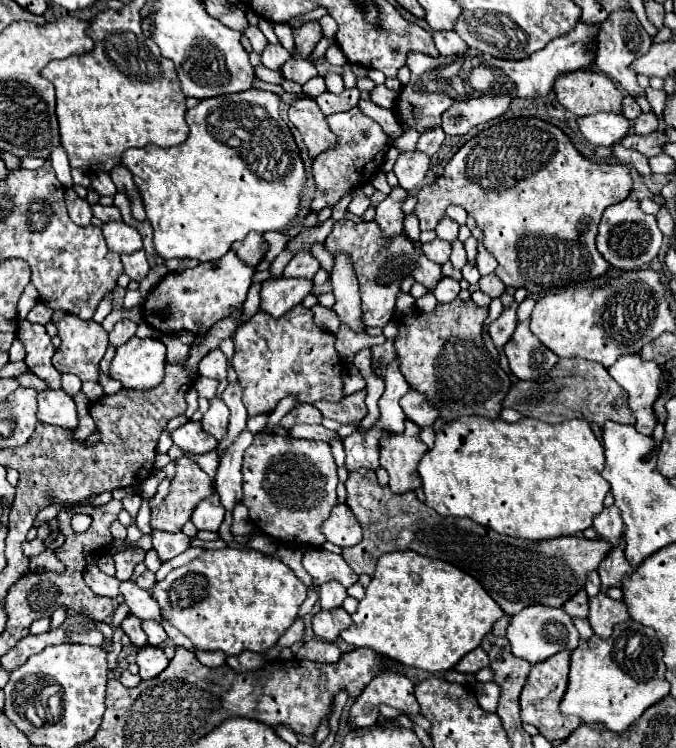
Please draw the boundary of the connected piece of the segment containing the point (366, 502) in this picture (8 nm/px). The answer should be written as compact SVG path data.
M368 469L350 471L344 485L348 491L346 505L360 523L364 537L358 545L344 547L342 557L358 575L366 573L372 577L376 561L384 553L416 551L464 569L468 575L480 581L480 585L508 615L516 615L526 605L534 603L562 607L572 595L576 595L576 591L584 587L586 575L598 569L600 561L612 547L608 541L586 539L582 535L526 541L500 535L470 519L442 517L418 501L416 493L396 495L390 491L390 487L382 487L376 481L376 473Z

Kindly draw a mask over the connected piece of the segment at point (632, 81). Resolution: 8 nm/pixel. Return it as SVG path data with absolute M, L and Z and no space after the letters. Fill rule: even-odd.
M616 11L616 13L610 13L608 19L602 23L602 29L598 33L598 55L594 63L602 73L614 79L620 85L620 89L624 89L630 97L642 97L644 91L636 83L636 73L630 69L630 63L640 55L644 55L650 49L650 45L652 45L652 37L640 25L636 13Z

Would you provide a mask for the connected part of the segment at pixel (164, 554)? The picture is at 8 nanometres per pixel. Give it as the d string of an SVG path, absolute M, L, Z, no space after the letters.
M154 531L152 533L152 543L154 549L160 557L162 563L174 559L176 555L184 553L190 547L190 537L182 535L182 533L164 533L164 531Z

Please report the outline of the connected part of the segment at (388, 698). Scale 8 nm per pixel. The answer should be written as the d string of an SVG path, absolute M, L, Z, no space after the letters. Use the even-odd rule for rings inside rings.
M384 671L384 675L376 675L376 679L372 679L372 683L368 683L368 687L352 703L348 717L350 729L372 727L378 719L380 705L390 705L412 715L420 713L414 697L414 683L400 673Z

